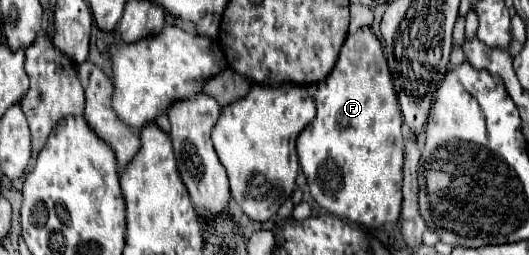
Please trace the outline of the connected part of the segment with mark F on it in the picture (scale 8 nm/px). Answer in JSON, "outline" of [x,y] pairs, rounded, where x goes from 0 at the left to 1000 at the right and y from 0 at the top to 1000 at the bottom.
{"outline":[[[698,106],[656,145],[629,294],[599,341],[599,459],[561,545],[565,647],[592,780],[656,875],[698,898],[747,875],[762,796],[762,451],[724,184]]]}

